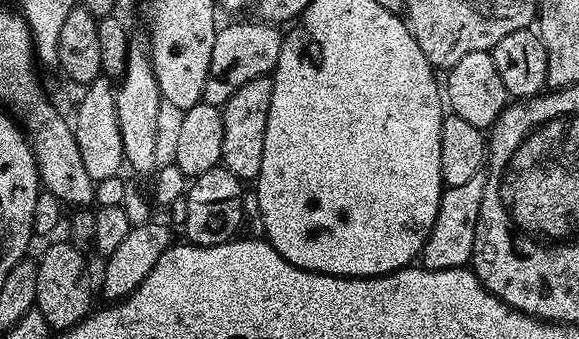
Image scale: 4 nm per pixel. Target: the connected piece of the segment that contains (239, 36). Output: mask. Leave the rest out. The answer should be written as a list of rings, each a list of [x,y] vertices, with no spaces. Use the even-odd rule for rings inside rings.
[[[237,21],[234,25],[222,24],[215,35],[215,43],[211,51],[211,65],[207,71],[207,81],[203,87],[201,100],[209,105],[223,107],[243,83],[251,79],[268,77],[279,63],[279,51],[283,33],[278,26],[268,21]]]

